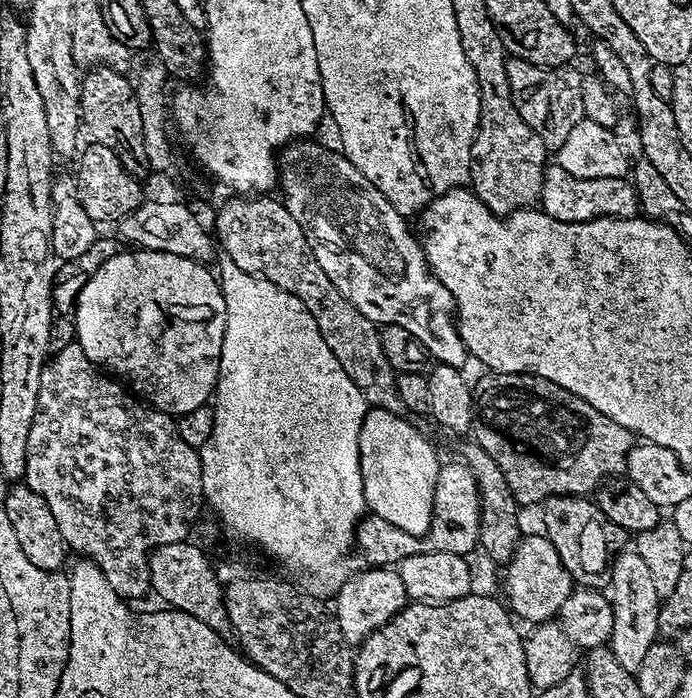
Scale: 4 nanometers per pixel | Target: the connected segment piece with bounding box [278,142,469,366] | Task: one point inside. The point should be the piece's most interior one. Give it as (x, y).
(376, 263)

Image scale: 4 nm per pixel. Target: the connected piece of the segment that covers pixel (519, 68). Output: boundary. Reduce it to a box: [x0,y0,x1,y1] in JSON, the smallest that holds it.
[506,56,584,150]

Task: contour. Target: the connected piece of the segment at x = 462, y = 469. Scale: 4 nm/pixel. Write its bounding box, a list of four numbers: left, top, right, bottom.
[354,463,480,566]

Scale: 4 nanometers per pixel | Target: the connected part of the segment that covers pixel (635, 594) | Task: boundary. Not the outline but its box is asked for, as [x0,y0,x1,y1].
[610,550,662,674]

